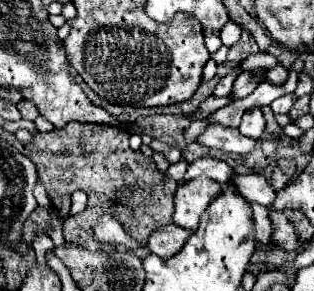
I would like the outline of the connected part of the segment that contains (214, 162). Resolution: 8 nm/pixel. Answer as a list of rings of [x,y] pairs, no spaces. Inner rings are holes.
[[[202,157],[202,159],[196,159],[188,165],[188,171],[184,175],[186,181],[190,179],[196,179],[200,175],[206,175],[218,183],[226,183],[228,177],[232,175],[232,169],[228,163],[220,161],[220,159],[214,159],[214,157]]]

